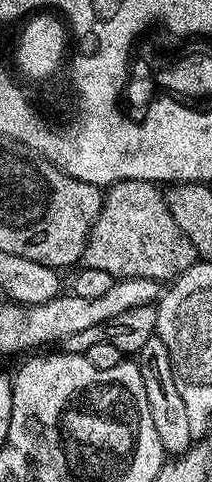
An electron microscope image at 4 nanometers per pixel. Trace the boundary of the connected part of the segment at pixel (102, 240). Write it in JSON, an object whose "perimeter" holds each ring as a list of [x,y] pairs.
{"perimeter":[[[130,179],[106,188],[103,208],[87,238],[82,266],[105,269],[116,281],[133,277],[173,281],[196,262],[193,241],[173,221],[166,194],[156,184]]]}

